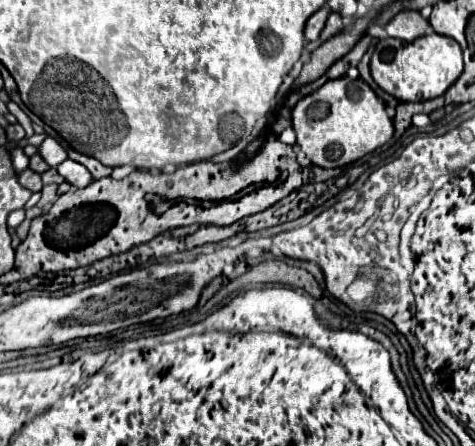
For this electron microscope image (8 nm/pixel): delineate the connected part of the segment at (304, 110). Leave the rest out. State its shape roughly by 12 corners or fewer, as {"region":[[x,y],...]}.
{"region":[[363,79],[327,81],[295,105],[297,145],[343,167],[395,133]]}

